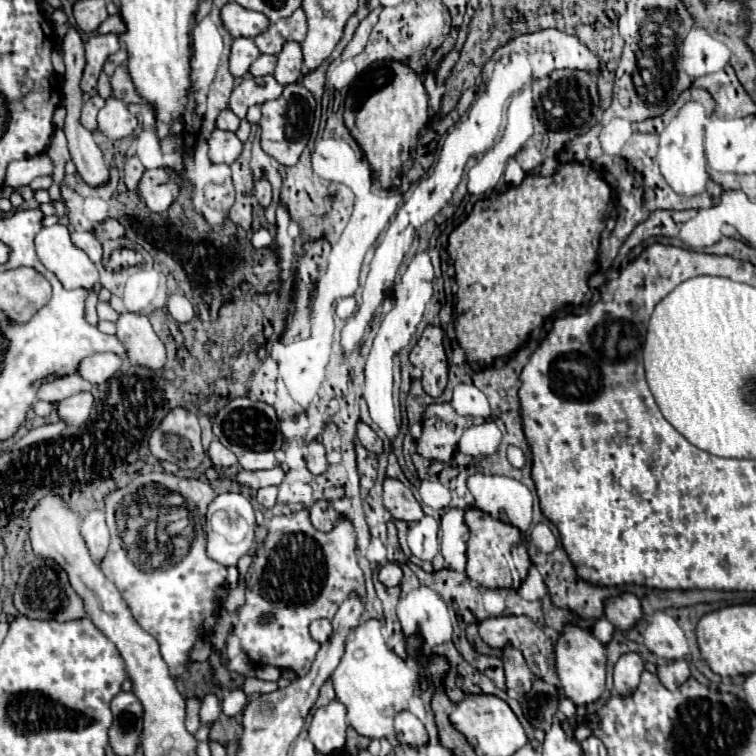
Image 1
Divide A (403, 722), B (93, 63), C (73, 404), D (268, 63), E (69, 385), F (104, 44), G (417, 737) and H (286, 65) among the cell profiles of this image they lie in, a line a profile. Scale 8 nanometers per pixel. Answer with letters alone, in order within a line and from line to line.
A G
B F
C
D
E
H

